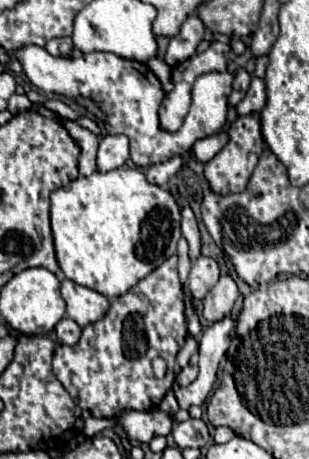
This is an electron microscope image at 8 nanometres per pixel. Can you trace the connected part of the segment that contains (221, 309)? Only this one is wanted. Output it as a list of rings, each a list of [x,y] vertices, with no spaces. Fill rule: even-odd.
[[[220,276],[218,284],[208,292],[208,296],[202,300],[204,302],[204,318],[208,322],[218,322],[224,316],[230,314],[236,298],[238,298],[238,288],[230,276]]]

